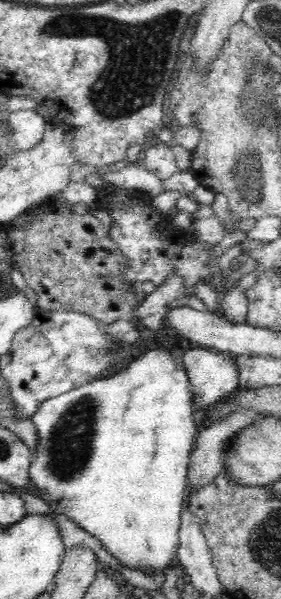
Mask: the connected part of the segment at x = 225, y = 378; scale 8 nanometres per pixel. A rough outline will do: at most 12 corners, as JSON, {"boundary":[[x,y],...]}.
{"boundary":[[191,346],[181,353],[192,401],[207,413],[238,389],[226,352]]}

